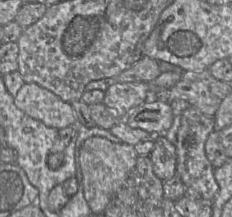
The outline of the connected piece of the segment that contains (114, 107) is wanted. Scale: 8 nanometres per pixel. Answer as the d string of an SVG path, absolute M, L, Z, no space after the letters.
M116 82L107 88L102 103L121 120L131 109L148 101L150 97L151 83Z

